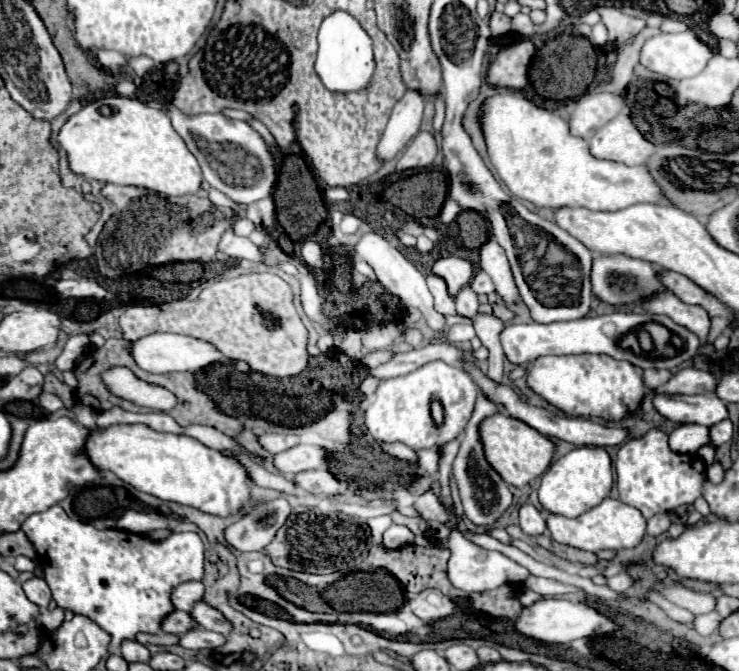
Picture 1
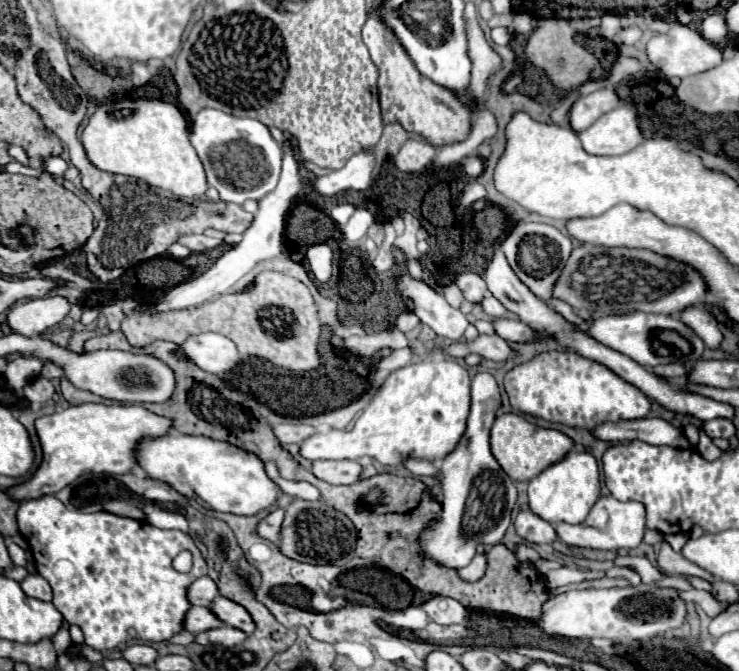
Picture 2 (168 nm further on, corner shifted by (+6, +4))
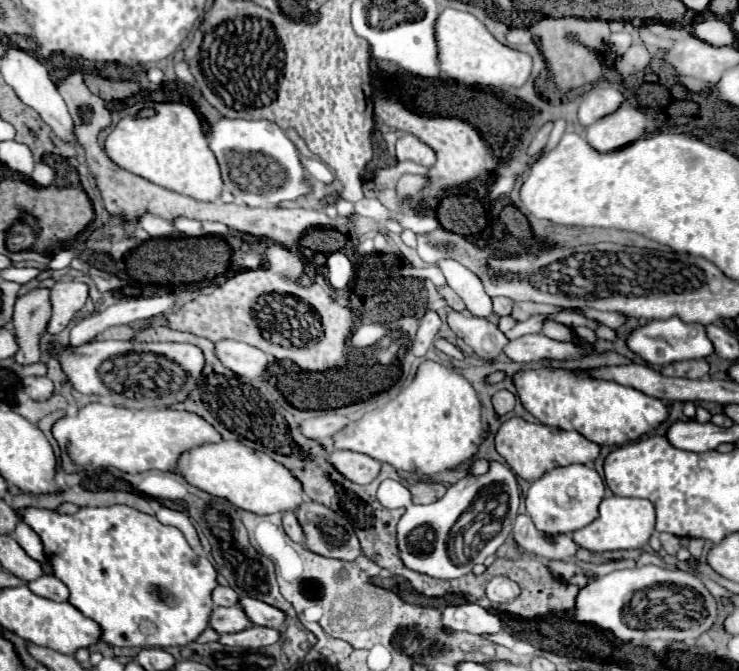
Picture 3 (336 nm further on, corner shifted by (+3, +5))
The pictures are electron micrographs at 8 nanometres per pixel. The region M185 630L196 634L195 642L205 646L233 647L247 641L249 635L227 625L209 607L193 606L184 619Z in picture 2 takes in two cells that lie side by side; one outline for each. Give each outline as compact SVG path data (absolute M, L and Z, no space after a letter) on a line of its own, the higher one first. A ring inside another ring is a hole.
M193 606L188 610L187 617L184 619L185 630L191 633L203 633L210 629L225 626L226 623L218 618L209 607Z
M225 625L216 629L210 629L203 633L197 633L195 642L205 646L225 646L233 647L241 645L244 641L247 641L249 635L231 627L231 625Z

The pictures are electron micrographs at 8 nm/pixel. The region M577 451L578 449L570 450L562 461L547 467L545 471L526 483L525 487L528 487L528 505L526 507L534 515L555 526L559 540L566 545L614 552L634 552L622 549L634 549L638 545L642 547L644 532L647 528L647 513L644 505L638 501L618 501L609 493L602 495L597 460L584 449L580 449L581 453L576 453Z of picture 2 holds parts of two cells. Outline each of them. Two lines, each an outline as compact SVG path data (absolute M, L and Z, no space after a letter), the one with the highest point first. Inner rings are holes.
M578 449L570 450L562 461L547 467L525 485L528 487L528 505L526 505L528 510L553 526L561 522L583 523L602 495L597 460L584 449L580 449L581 453L576 453L577 451Z
M607 493L599 497L583 523L561 522L556 524L555 530L559 540L569 546L614 552L634 552L632 550L623 551L622 549L634 549L638 545L642 547L644 532L647 528L646 517L646 509L640 502L618 501Z

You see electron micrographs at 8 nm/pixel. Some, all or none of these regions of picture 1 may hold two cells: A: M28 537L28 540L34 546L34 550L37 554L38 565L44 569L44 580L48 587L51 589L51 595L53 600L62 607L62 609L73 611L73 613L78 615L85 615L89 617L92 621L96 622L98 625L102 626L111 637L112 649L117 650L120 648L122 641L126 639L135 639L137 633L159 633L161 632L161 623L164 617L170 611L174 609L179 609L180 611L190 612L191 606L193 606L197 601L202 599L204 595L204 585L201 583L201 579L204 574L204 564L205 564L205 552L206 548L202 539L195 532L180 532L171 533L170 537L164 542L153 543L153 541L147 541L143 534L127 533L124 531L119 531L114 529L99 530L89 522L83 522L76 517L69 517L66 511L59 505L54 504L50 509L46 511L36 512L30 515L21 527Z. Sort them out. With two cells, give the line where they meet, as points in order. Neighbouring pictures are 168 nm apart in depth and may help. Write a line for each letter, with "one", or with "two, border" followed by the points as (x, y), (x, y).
A: two, border (200, 581), (186, 580), (177, 584), (170, 591), (170, 603), (174, 608)

